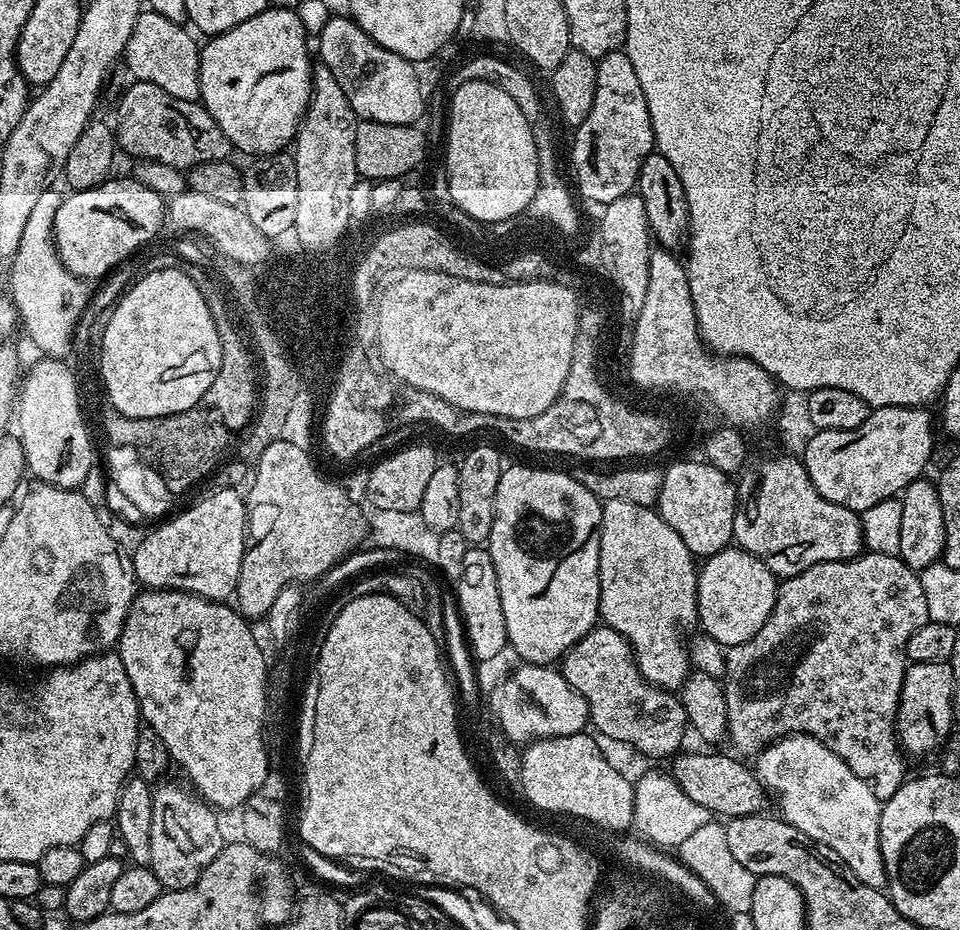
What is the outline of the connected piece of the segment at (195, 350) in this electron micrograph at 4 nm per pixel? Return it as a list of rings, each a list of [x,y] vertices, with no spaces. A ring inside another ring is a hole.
[[[180,267],[144,272],[141,277],[140,281],[137,282],[136,280],[120,296],[103,321],[104,337],[102,338],[98,370],[100,370],[101,378],[104,379],[104,388],[108,391],[108,400],[112,403],[109,405],[115,411],[121,412],[126,418],[162,418],[166,414],[178,414],[182,410],[190,410],[203,401],[206,390],[210,390],[210,382],[214,382],[214,374],[218,374],[218,366],[222,362],[222,346],[218,338],[218,330],[214,326],[214,318],[210,314],[210,306],[206,306],[206,298],[202,298],[198,286],[194,286],[194,282],[190,282],[190,278],[186,278],[186,274],[182,274]]]

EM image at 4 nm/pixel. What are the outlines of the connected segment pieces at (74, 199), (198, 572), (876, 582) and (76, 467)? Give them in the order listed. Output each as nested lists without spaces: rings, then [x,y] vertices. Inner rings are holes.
[[[135,178],[103,180],[93,188],[72,190],[65,195],[58,214],[54,214],[52,241],[66,270],[81,281],[99,281],[128,260],[125,253],[151,236],[163,220],[165,197]]]
[[[220,488],[170,519],[157,523],[160,525],[152,528],[136,552],[131,553],[137,581],[148,590],[173,588],[207,600],[227,601],[235,593],[246,547],[245,497],[232,488]]]
[[[868,550],[855,556],[852,560],[822,562],[802,570],[797,576],[787,577],[777,587],[774,610],[770,614],[770,618],[766,618],[762,630],[758,630],[758,634],[754,634],[754,638],[727,649],[724,657],[722,683],[726,698],[726,718],[728,719],[727,743],[732,743],[737,748],[735,751],[741,757],[755,758],[760,755],[762,749],[767,748],[775,740],[781,740],[783,736],[797,734],[815,736],[827,748],[834,750],[834,754],[838,754],[838,758],[842,758],[842,762],[846,762],[846,766],[850,766],[850,770],[854,770],[854,774],[858,774],[858,778],[862,778],[862,782],[866,782],[866,786],[870,786],[870,790],[874,790],[874,794],[881,802],[890,799],[904,785],[906,779],[906,773],[904,773],[905,753],[902,751],[902,744],[898,739],[898,717],[896,714],[900,705],[900,691],[906,667],[904,651],[910,636],[928,621],[926,597],[923,594],[922,582],[917,569],[906,566],[906,562],[900,559],[899,555]]]
[[[40,358],[33,376],[28,380],[28,393],[22,398],[22,414],[18,418],[18,435],[24,450],[27,471],[36,475],[41,484],[53,484],[59,488],[79,489],[94,466],[92,440],[88,437],[88,424],[80,409],[80,396],[76,393],[76,380],[60,358]]]

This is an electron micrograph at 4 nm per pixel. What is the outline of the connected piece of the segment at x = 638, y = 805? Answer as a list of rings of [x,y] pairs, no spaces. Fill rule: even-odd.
[[[652,770],[644,773],[633,785],[635,806],[632,822],[635,831],[655,847],[674,850],[704,824],[713,821],[713,813],[693,802],[673,777],[667,772]]]

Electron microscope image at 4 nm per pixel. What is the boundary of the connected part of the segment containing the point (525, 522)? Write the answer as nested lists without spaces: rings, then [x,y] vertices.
[[[524,464],[505,467],[502,478],[498,482],[498,494],[494,502],[494,526],[490,530],[490,538],[486,545],[490,558],[494,562],[494,574],[498,574],[498,594],[502,598],[502,614],[506,618],[506,634],[511,651],[516,651],[526,664],[555,665],[569,652],[574,645],[597,627],[600,620],[600,579],[598,578],[598,554],[600,553],[600,519],[602,518],[602,502],[590,490],[575,480],[567,472],[551,472],[548,468],[527,468]]]

